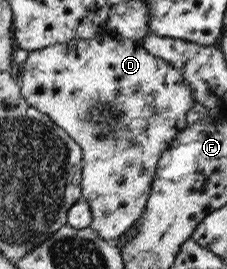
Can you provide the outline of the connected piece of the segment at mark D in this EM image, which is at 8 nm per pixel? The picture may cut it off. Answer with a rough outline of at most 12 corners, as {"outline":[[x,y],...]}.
{"outline":[[109,32],[33,50],[22,92],[84,149],[92,228],[146,214],[198,100]]}

